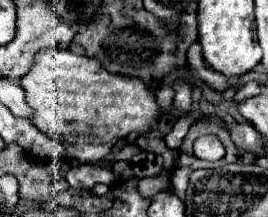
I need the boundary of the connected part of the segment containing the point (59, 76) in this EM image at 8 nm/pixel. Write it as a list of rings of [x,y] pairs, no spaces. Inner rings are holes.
[[[44,49],[36,55],[32,69],[20,79],[26,101],[34,109],[32,123],[60,141],[66,157],[78,163],[96,163],[104,159],[118,139],[130,133],[146,133],[164,111],[158,107],[154,91],[140,77],[120,77],[102,69],[100,61],[88,55],[76,55],[68,49]]]

